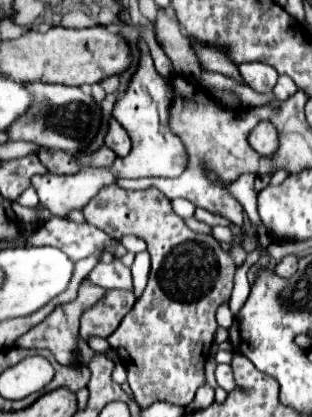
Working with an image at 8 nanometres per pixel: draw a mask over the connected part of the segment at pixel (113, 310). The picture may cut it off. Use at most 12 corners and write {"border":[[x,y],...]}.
{"border":[[108,290],[83,314],[79,335],[107,338],[134,302],[132,290]]}

